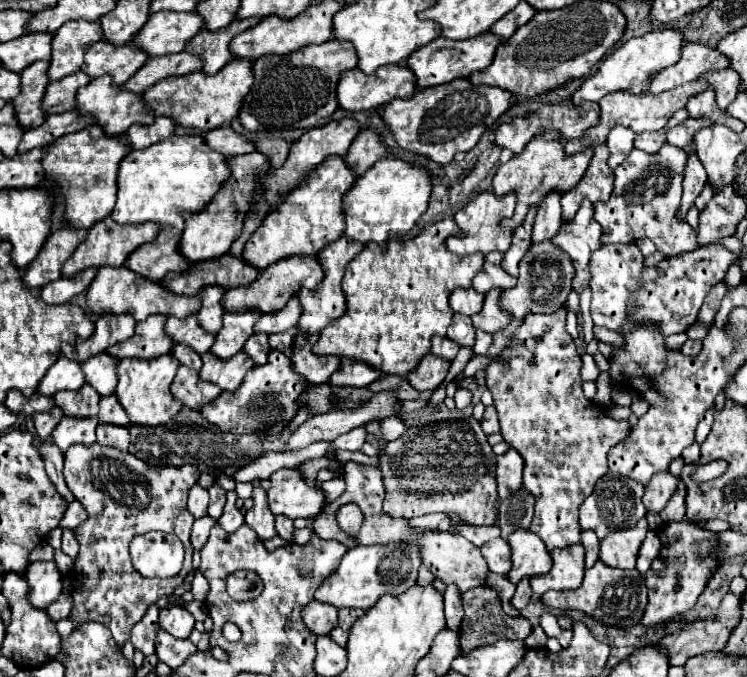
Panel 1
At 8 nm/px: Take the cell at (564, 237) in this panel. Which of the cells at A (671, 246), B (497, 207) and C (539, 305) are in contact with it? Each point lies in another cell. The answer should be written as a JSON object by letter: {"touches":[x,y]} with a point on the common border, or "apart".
{"A":{"touches":[598,223]},"B":"apart","C":{"touches":[569,260]}}

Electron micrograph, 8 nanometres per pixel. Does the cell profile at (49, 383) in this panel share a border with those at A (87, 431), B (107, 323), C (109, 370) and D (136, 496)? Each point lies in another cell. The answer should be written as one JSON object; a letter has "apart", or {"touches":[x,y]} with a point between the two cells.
{"A":"apart","B":{"touches":[70,359]},"C":{"touches":[82,373]},"D":"apart"}

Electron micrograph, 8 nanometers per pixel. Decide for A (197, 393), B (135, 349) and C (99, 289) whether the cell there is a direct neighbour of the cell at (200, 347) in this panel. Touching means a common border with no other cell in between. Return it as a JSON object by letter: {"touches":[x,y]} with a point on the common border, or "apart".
{"A":"apart","B":{"touches":[165,332]},"C":{"touches":[179,317]}}

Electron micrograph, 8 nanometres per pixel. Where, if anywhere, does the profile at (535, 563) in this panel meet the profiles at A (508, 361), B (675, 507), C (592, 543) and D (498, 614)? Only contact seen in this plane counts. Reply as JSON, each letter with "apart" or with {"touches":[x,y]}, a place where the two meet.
{"A":{"touches":[539,538]},"B":"apart","C":"apart","D":"apart"}

